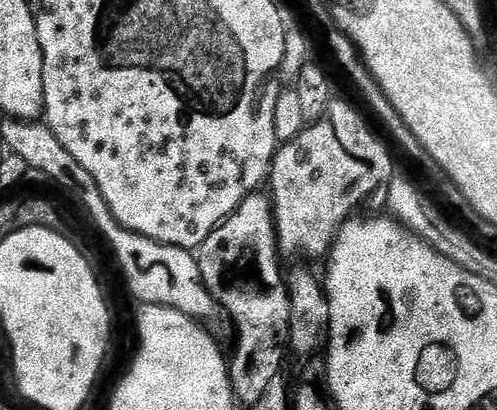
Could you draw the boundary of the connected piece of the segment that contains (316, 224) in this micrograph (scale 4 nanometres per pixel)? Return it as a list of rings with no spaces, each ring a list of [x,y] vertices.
[[[334,98],[327,114],[319,122],[308,124],[299,137],[282,144],[273,156],[269,189],[274,205],[278,250],[282,256],[326,256],[344,223],[352,216],[352,209],[375,195],[377,204],[388,202],[390,182],[395,168],[386,145],[371,131],[362,115],[347,102]]]

